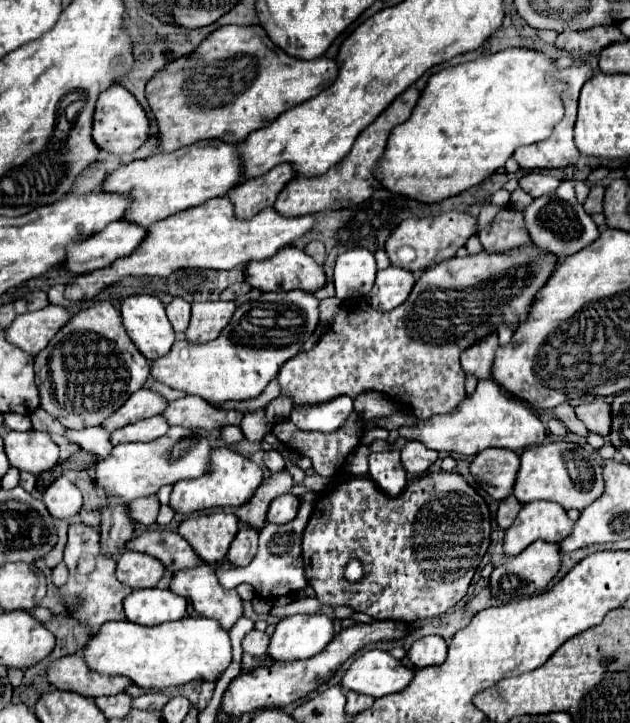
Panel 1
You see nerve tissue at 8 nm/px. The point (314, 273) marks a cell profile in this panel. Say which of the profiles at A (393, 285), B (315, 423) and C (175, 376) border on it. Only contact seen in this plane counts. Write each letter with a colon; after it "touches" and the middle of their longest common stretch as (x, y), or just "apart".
A: apart
B: apart
C: touches (290, 290)

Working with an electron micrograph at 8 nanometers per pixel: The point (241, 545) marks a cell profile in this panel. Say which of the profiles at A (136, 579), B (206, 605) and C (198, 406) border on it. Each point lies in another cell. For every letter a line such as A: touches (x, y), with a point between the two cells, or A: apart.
A: apart
B: apart
C: apart

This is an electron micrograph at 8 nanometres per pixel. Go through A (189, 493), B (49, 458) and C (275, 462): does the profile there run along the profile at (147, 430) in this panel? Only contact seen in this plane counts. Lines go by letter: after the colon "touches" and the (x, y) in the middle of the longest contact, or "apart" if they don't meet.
A: apart
B: apart
C: apart

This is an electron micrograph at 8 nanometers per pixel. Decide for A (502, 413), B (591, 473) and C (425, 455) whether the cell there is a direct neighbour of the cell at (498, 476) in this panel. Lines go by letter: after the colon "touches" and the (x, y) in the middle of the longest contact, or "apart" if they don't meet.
A: touches (498, 447)
B: touches (516, 474)
C: apart

